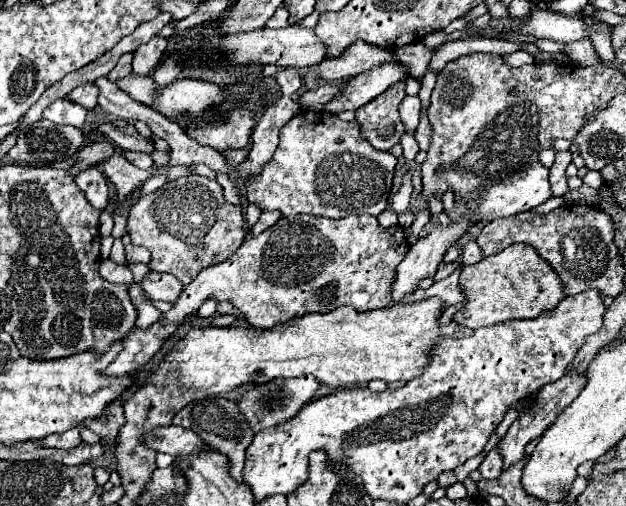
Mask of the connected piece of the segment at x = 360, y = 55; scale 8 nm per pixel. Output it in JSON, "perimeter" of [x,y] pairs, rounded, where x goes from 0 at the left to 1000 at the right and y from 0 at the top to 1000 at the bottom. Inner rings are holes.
{"perimeter":[[[573,79],[573,87],[561,91],[561,103],[551,103],[538,115],[522,115],[516,126],[506,130],[506,146],[513,158],[532,162],[532,158],[558,158],[577,142],[586,142],[596,130],[615,126],[615,123],[634,123],[625,99],[612,95],[586,95]]]}

